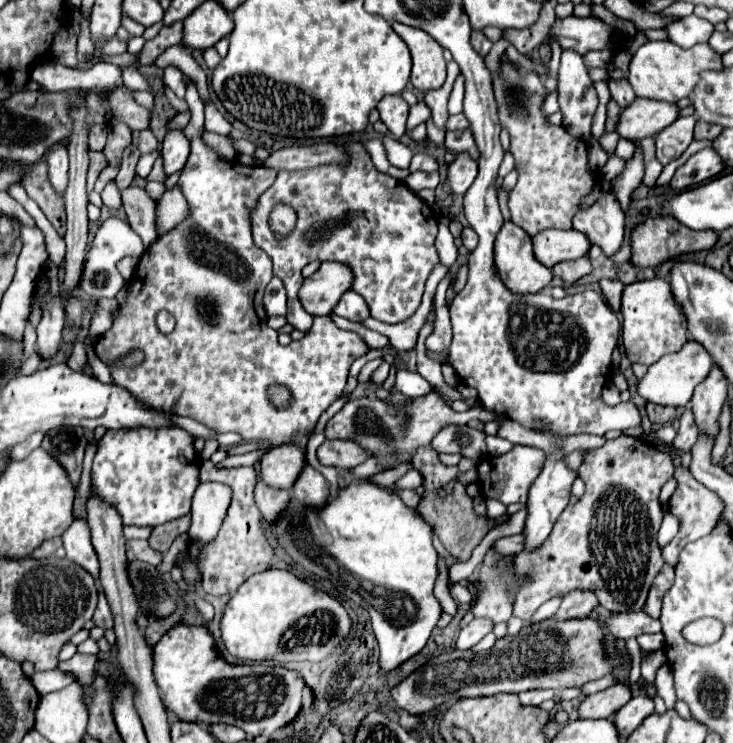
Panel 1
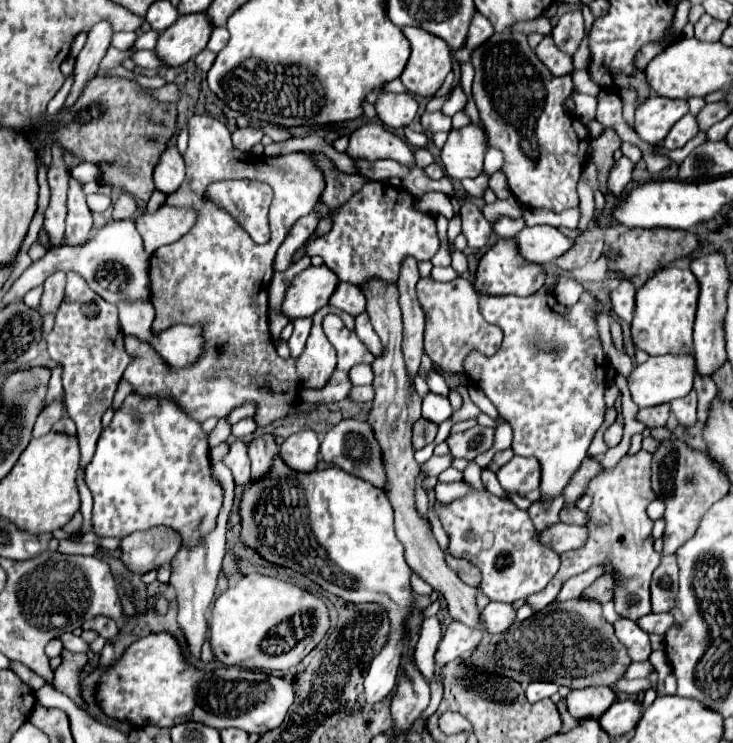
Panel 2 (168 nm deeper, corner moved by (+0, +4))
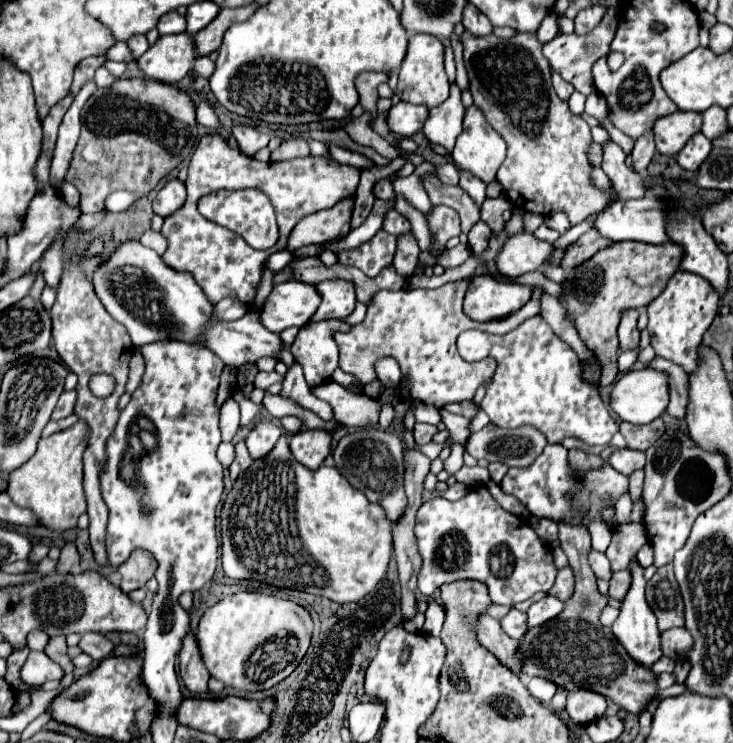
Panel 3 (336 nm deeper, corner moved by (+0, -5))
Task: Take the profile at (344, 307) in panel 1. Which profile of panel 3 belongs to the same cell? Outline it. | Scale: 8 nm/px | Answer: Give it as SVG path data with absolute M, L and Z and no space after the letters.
M322 281L316 285L322 295L322 305L318 307L312 321L322 319L346 319L356 305L354 287L348 281Z

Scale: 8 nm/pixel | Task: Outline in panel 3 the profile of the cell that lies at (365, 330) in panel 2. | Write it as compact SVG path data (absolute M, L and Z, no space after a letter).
M380 357L376 363L374 363L374 369L376 369L376 375L378 379L390 387L390 389L396 389L398 387L398 381L400 381L400 365L394 357Z

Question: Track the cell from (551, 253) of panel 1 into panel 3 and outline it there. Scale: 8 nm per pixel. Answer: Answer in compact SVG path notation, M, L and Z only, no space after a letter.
M516 233L504 243L496 265L504 275L520 277L530 271L540 271L552 251L552 243L536 239L532 233Z

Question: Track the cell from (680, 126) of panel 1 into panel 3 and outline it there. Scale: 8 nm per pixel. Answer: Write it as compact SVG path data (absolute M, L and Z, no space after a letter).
M696 133L696 137L692 137L692 141L684 145L684 149L680 149L680 153L676 155L676 161L680 167L688 171L696 171L698 165L704 161L704 157L708 157L710 149L712 149L710 139L706 139L702 133Z

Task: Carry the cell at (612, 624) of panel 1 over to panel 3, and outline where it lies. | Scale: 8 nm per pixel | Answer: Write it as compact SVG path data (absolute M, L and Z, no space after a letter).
M676 627L676 629L668 629L660 633L660 643L662 643L662 653L666 657L672 659L682 659L684 653L690 649L692 645L692 635L684 629L684 627Z

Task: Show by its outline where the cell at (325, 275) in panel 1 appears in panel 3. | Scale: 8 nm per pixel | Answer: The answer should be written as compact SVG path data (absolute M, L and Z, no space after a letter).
M286 281L272 289L262 309L262 323L272 333L288 327L304 327L320 307L320 293L314 285L302 281Z

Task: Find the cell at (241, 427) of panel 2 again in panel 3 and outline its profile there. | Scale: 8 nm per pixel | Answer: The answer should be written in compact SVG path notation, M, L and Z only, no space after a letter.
M236 391L232 397L234 397L234 399L238 401L238 405L240 405L240 413L242 413L242 427L250 427L250 425L254 423L254 419L260 415L260 411L262 411L262 407L264 407L264 405L256 405L256 403L252 403L250 399L246 399L246 397L244 397L244 393L242 393L242 391Z

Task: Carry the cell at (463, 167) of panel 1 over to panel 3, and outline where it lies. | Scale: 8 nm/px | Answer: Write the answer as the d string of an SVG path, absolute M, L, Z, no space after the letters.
M474 105L468 107L464 115L464 131L458 135L452 149L454 165L472 173L482 183L490 183L496 177L504 157L504 139L486 123L480 109Z

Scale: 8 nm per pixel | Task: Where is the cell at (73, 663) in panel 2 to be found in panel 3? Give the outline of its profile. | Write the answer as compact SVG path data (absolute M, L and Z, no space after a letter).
M52 637L50 643L48 643L48 647L46 647L46 655L48 655L54 663L62 665L64 673L68 675L68 673L72 673L76 667L72 665L72 659L68 657L66 649L68 649L68 647L66 647L66 639L64 639L64 637Z

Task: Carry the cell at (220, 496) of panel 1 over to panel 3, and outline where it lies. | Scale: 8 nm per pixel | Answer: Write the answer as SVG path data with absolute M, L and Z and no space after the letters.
M188 633L188 637L184 637L184 645L180 647L180 677L184 681L184 685L192 691L192 693L202 693L208 689L208 679L210 673L208 669L202 665L202 657L200 657L200 647L196 641L196 633Z

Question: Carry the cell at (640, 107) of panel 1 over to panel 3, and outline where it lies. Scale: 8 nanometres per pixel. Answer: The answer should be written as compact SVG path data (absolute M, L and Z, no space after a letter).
M674 111L654 121L652 133L656 133L656 153L674 157L684 143L700 131L702 117L694 111Z

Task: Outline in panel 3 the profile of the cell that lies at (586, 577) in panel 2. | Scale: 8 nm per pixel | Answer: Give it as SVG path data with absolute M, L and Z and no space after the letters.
M630 523L620 525L612 531L612 543L606 549L606 557L610 559L612 573L620 569L628 569L632 557L638 553L638 549L648 541L646 529L642 523Z

